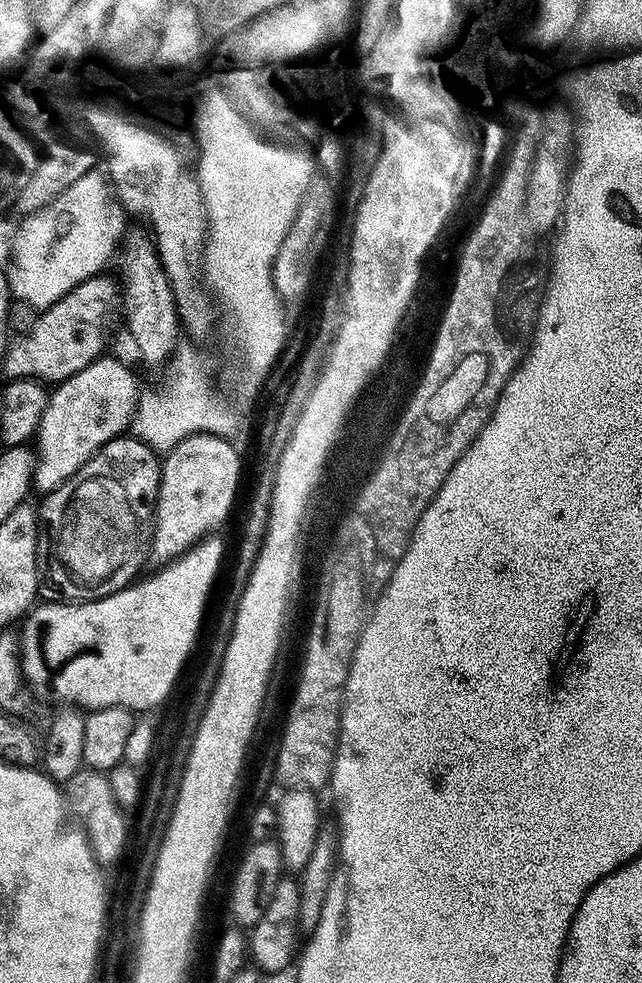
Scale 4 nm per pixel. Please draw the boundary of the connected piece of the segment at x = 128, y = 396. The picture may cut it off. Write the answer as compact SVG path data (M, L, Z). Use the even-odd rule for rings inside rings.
M101 355L86 370L78 370L51 389L34 435L36 468L32 483L40 494L65 484L102 446L125 435L136 411L136 376L120 360Z

